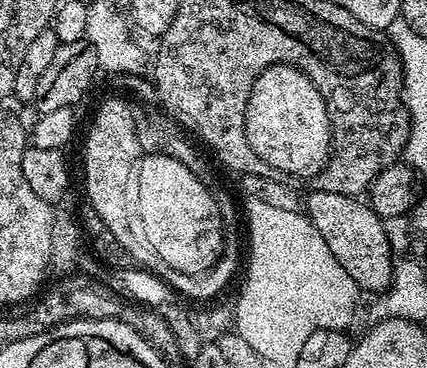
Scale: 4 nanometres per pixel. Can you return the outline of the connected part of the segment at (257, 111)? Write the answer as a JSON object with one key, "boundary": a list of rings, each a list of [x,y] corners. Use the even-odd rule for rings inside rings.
{"boundary":[[[271,65],[257,77],[248,99],[244,127],[258,160],[286,176],[316,178],[332,153],[333,133],[326,101],[309,77],[293,65]]]}

